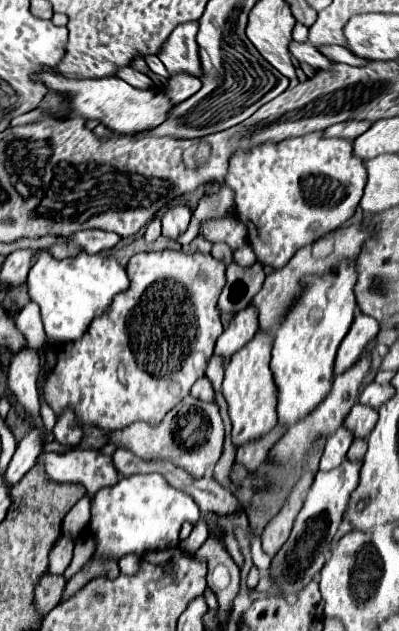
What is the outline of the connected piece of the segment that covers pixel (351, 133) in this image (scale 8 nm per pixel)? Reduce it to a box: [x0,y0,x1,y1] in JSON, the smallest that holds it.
[326,121,372,139]

